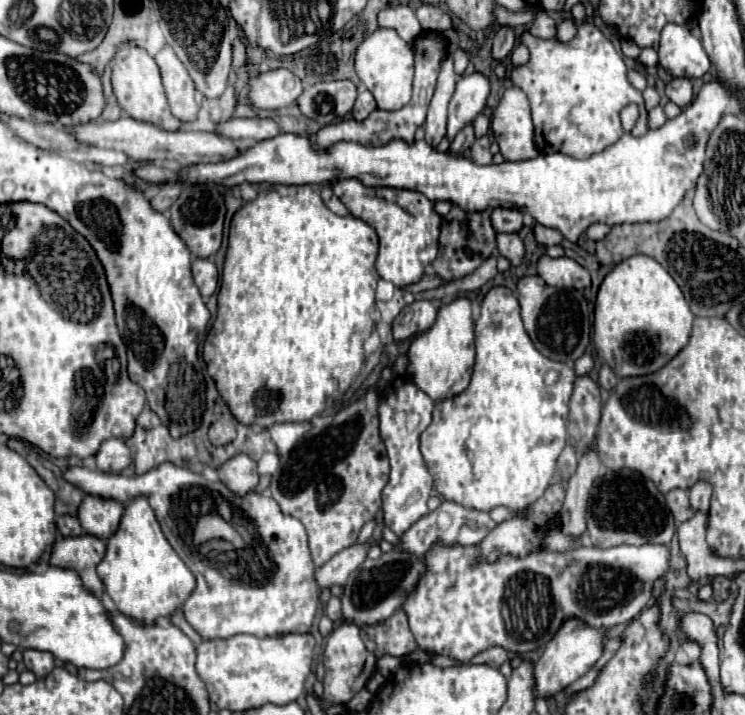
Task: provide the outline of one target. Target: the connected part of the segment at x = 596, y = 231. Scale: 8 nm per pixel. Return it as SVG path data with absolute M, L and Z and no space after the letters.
M594 223L594 225L590 225L590 227L586 229L586 235L588 235L588 239L598 241L598 239L602 239L608 231L610 231L608 225L604 225L604 223Z

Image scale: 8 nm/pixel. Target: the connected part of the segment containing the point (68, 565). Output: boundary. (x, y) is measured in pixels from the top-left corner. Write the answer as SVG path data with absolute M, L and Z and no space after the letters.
M62 537L52 547L50 565L60 569L72 569L80 575L82 585L96 597L102 597L104 585L96 575L96 565L104 559L106 541L84 537Z

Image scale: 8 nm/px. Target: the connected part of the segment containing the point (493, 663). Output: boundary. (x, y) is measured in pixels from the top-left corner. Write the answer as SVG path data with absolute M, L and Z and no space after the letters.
M490 647L486 651L482 651L480 655L476 655L470 663L484 663L484 665L490 665L490 667L500 667L504 661L508 661L508 655L502 647Z

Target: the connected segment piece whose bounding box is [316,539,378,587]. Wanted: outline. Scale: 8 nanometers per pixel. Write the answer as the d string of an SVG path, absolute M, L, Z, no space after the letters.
M368 539L364 543L354 543L348 549L334 555L334 559L330 559L326 565L316 569L318 585L320 587L332 587L332 585L344 587L348 575L364 563L370 547L374 547L374 545L378 545L378 541Z

